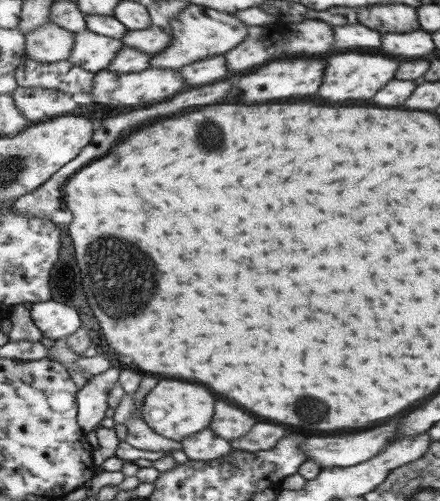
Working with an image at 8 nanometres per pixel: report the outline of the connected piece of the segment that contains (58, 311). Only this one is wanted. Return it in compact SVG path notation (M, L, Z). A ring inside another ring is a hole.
M54 300L33 304L31 315L36 326L45 334L47 342L64 340L84 326L80 324L80 314L76 308Z

